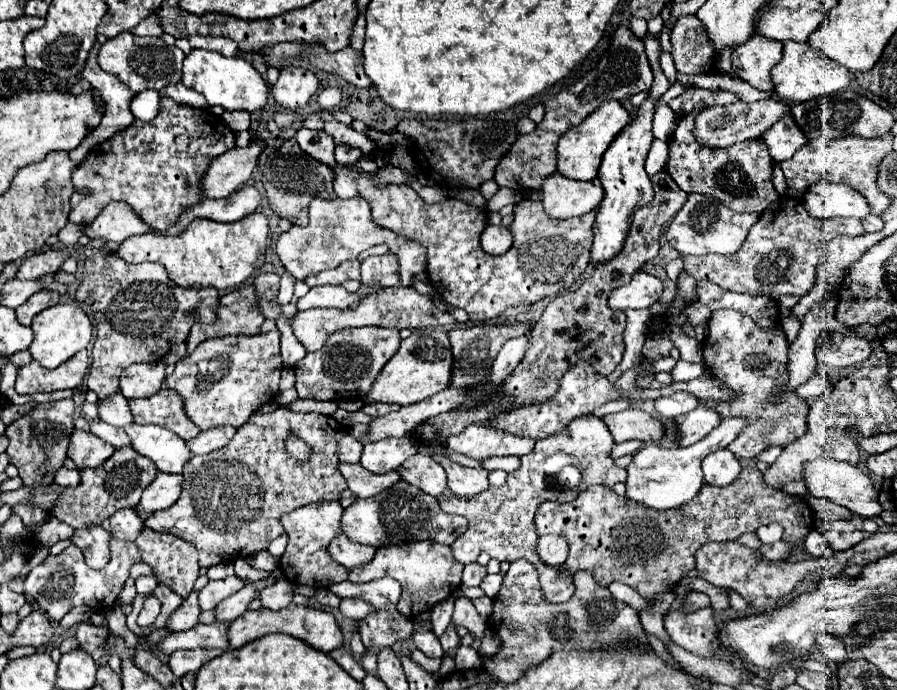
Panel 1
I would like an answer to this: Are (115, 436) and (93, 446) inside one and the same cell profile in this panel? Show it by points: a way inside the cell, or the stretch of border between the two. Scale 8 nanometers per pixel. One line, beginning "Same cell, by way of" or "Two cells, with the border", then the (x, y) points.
Two cells, with the border (90, 431), (98, 436), (98, 438), (102, 438), (102, 440), (112, 444), (115, 449)

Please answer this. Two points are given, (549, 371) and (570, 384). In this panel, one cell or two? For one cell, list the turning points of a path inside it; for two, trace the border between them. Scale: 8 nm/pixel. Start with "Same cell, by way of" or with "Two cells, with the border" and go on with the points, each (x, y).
Two cells, with the border (513, 412), (521, 407), (543, 404), (553, 400), (553, 397), (560, 389), (561, 377), (574, 364), (581, 361), (589, 364), (597, 375), (607, 377)

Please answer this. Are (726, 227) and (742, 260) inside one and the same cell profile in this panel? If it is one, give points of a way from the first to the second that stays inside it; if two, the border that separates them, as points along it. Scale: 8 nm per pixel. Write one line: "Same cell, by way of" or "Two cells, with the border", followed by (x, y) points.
Two cells, with the border (681, 255), (717, 254), (727, 256), (735, 254), (742, 247), (742, 244), (744, 243), (746, 236), (748, 235), (749, 229), (758, 221), (759, 215)

